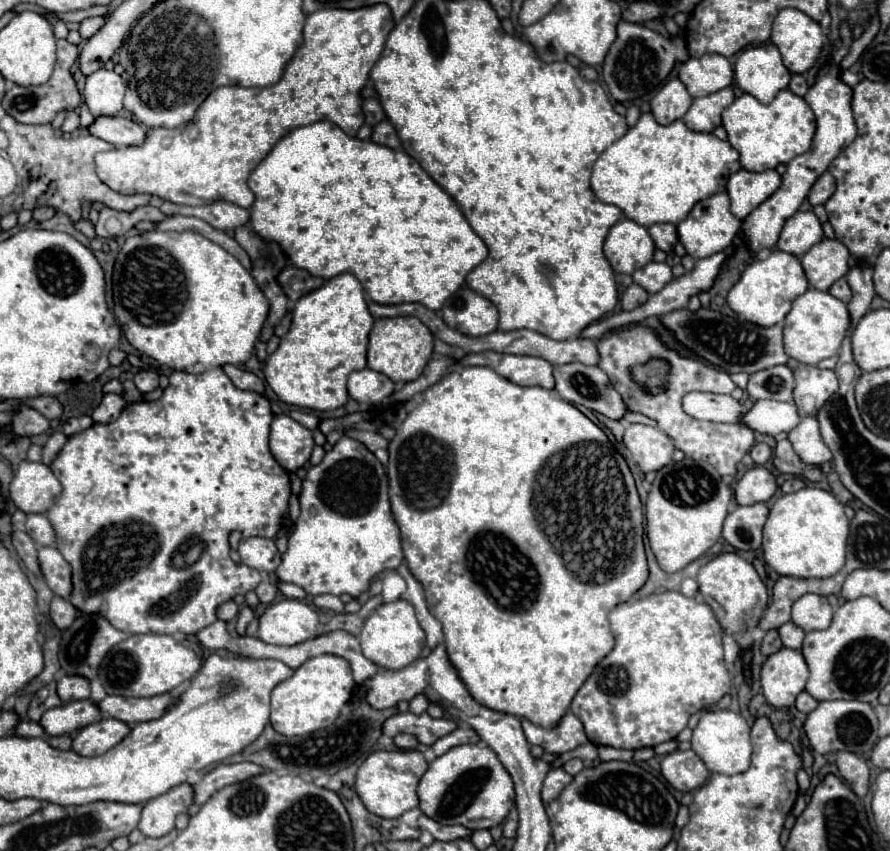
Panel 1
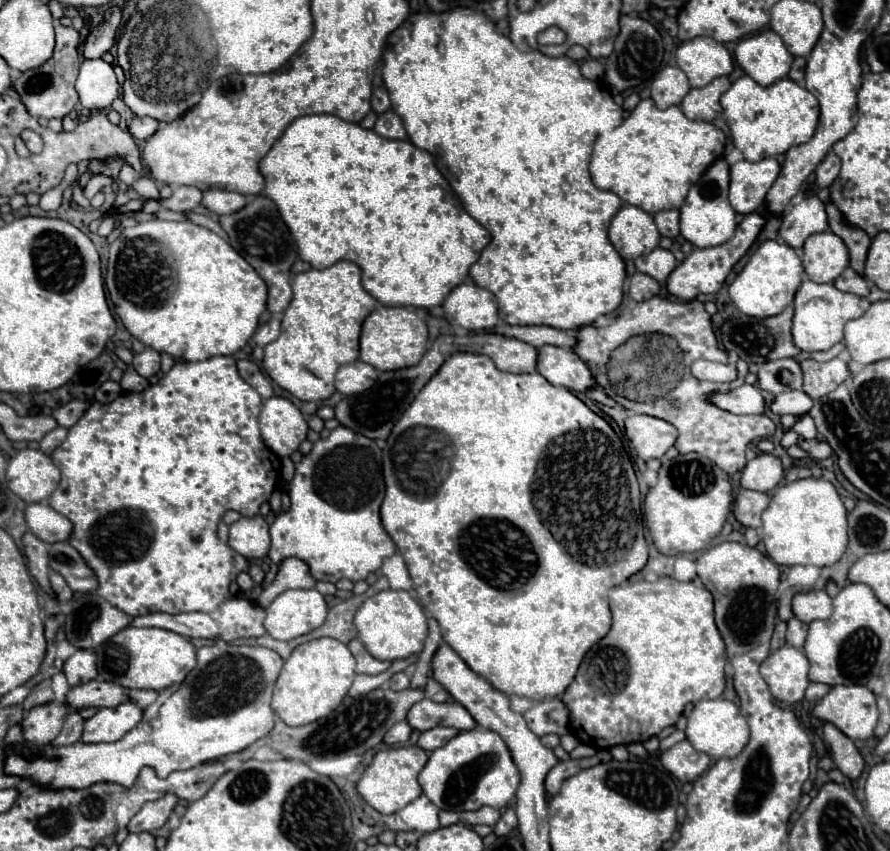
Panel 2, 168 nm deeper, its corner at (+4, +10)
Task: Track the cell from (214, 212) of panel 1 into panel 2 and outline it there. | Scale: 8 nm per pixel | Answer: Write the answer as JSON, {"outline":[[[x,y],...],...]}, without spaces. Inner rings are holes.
{"outline":[[[208,189],[204,191],[202,205],[216,215],[230,215],[246,205],[246,197],[226,189]]]}

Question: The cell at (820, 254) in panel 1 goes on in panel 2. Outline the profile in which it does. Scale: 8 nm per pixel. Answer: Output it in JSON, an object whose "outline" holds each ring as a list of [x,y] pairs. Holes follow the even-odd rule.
{"outline":[[[830,231],[814,233],[804,243],[802,263],[806,275],[816,283],[832,283],[848,267],[848,249]]]}

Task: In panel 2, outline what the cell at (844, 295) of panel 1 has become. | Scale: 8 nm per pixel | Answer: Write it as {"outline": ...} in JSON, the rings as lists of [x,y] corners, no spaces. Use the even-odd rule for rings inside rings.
{"outline":[[[850,267],[834,281],[834,285],[840,291],[854,293],[854,295],[860,295],[860,297],[866,297],[870,293],[870,287],[868,287],[866,277],[862,277],[860,273],[854,273],[854,269],[850,269]]]}

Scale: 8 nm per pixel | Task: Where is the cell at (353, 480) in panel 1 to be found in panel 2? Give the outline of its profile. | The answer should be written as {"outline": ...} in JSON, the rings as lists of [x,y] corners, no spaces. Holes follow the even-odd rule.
{"outline":[[[336,427],[326,439],[318,439],[308,455],[296,465],[294,479],[290,481],[290,509],[280,511],[270,527],[270,551],[268,557],[280,563],[286,557],[304,559],[310,565],[310,573],[318,581],[350,579],[362,581],[368,573],[380,569],[386,557],[396,553],[396,545],[380,525],[380,505],[384,499],[384,477],[382,477],[382,451],[376,441],[362,437],[346,427]]]}

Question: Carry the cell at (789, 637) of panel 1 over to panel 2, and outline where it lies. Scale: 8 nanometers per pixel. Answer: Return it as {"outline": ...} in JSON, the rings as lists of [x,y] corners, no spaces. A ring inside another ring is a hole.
{"outline":[[[792,617],[788,621],[788,631],[786,631],[786,641],[796,647],[796,649],[802,649],[804,647],[804,641],[806,641],[806,635],[808,635],[808,625],[802,623],[800,619]]]}

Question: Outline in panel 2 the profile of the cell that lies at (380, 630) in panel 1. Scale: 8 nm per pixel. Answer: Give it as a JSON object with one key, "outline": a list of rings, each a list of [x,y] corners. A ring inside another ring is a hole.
{"outline":[[[392,589],[368,597],[354,615],[354,627],[358,629],[360,641],[366,645],[368,653],[380,661],[396,661],[418,655],[424,649],[428,635],[428,623],[422,605],[408,591]]]}

